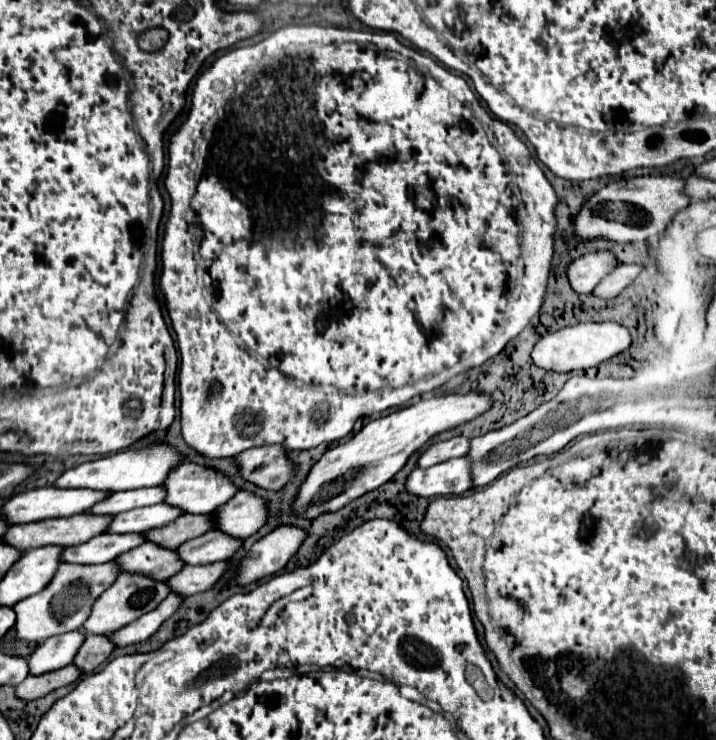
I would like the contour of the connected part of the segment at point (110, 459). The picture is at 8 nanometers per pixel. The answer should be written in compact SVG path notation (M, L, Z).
M153 444L143 450L123 450L117 454L109 454L85 464L79 464L75 468L65 470L57 482L55 488L91 488L91 490L103 490L103 492L119 492L119 490L133 490L143 486L161 486L165 476L185 462L179 452L169 444Z

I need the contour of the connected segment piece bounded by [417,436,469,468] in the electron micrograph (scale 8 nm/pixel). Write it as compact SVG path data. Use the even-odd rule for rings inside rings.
M455 436L455 438L451 438L451 440L441 440L441 442L431 444L431 446L419 456L417 466L419 466L419 468L429 468L429 466L435 466L435 464L439 464L439 462L465 456L467 450L469 450L469 438L465 438L465 436Z

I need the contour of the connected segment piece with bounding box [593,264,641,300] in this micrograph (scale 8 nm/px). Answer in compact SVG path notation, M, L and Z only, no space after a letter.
M619 264L609 276L605 276L597 284L597 288L593 290L593 296L603 298L603 300L617 296L639 272L641 272L641 266L635 266L635 264Z

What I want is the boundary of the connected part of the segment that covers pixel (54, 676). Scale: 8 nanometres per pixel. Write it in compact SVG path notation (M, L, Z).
M69 664L69 666L55 670L55 672L47 672L47 674L41 674L41 676L27 676L21 684L17 684L15 694L21 700L43 698L45 694L75 682L79 676L81 676L81 670L73 664Z

